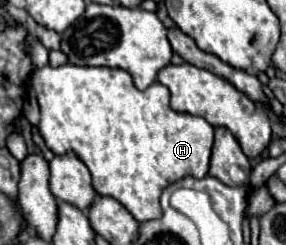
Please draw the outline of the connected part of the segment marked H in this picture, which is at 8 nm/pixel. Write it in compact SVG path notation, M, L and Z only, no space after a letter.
M64 64L60 68L44 66L40 70L34 70L28 78L28 90L34 90L40 104L38 132L44 138L46 146L54 154L72 150L72 154L76 154L76 158L88 166L94 190L98 194L116 198L138 222L162 216L158 200L168 184L184 176L204 178L208 174L214 128L200 116L180 114L172 110L170 92L160 82L154 82L142 92L134 86L126 70Z

